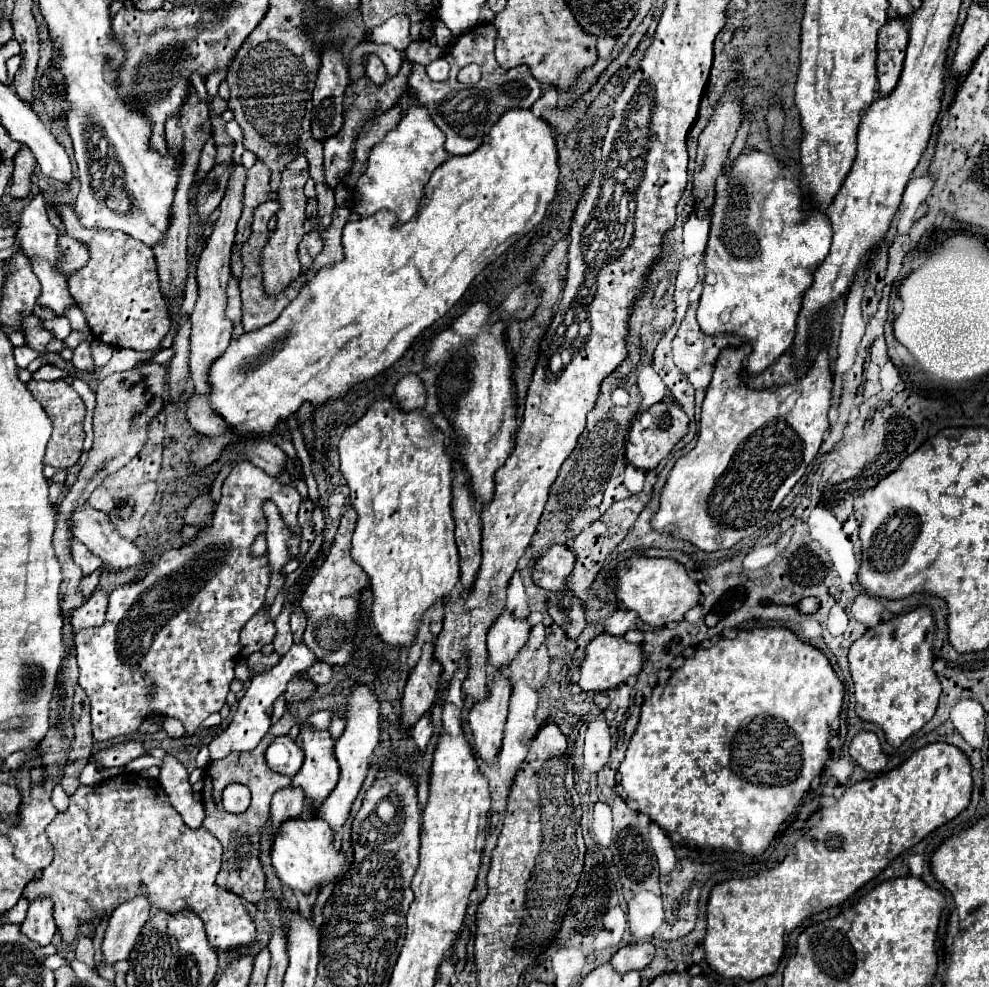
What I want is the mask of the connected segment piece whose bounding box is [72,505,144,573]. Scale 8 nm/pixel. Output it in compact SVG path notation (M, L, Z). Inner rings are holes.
M84 505L72 515L74 537L82 541L96 557L102 559L112 571L136 569L144 565L144 553L132 543L122 539L108 515Z

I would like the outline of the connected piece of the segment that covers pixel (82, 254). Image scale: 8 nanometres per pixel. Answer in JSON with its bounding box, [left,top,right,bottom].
[58,235,88,273]

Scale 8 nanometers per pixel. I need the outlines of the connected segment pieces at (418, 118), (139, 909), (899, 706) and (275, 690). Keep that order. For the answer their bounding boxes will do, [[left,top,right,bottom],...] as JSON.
[[354,105,448,223],[102,895,148,965],[848,607,942,747],[208,643,318,759]]

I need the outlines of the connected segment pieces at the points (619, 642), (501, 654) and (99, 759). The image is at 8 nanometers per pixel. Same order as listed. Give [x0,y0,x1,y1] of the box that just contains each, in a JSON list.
[[578,633,644,691],[488,611,530,671],[90,741,144,767]]

